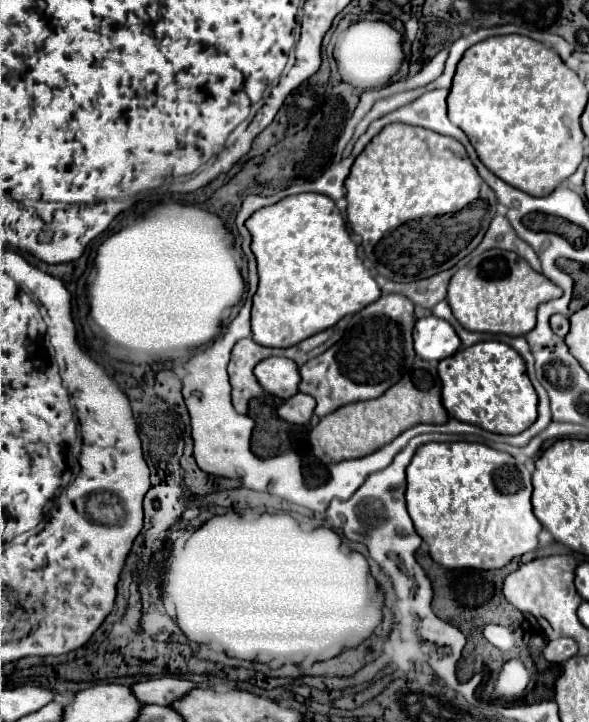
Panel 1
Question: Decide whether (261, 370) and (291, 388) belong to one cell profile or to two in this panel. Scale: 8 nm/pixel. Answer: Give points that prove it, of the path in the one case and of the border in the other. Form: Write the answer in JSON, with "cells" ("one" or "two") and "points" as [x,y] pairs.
{"cells":"one","points":[[267,367]]}

